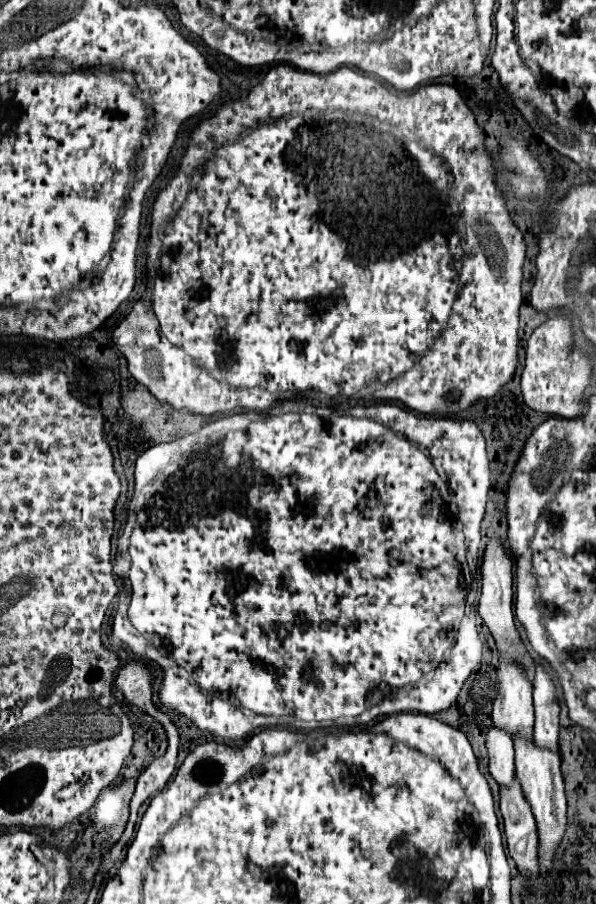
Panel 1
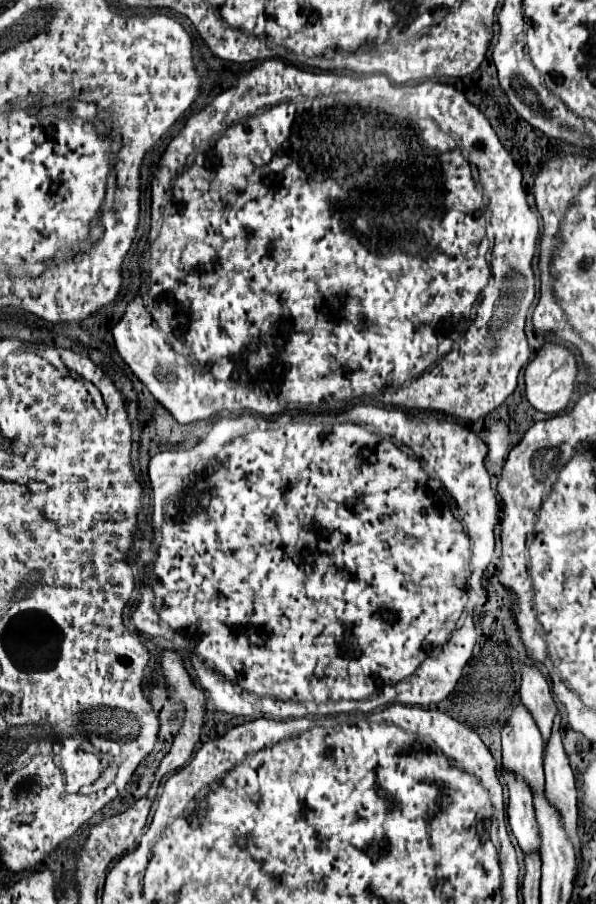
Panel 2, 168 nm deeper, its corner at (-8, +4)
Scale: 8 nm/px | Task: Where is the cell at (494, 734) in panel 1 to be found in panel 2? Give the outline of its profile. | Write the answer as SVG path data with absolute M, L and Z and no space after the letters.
M501 769L501 775L505 777L509 785L509 825L511 831L525 853L539 853L541 847L541 831L537 831L537 819L533 811L533 797L529 789L523 785L519 775L513 775L511 771Z

